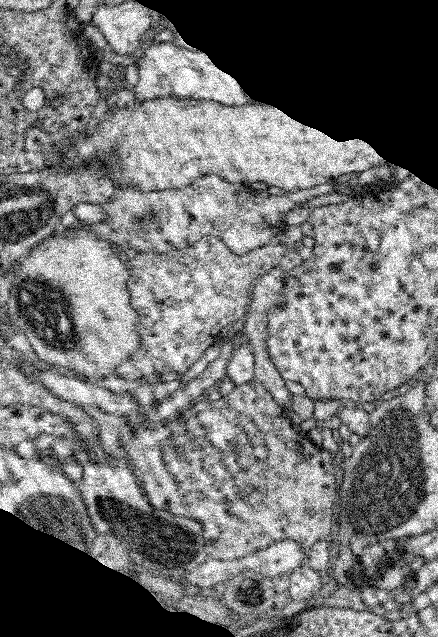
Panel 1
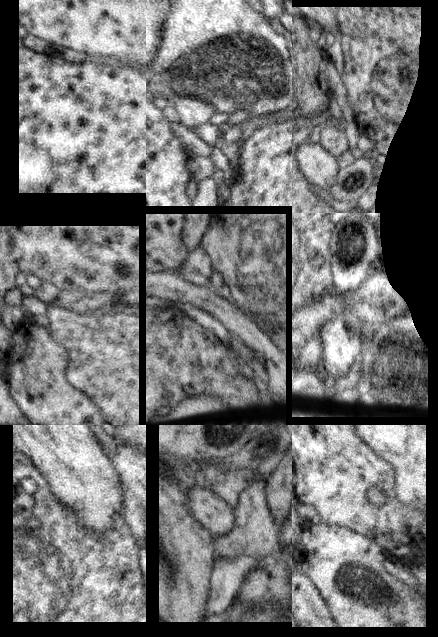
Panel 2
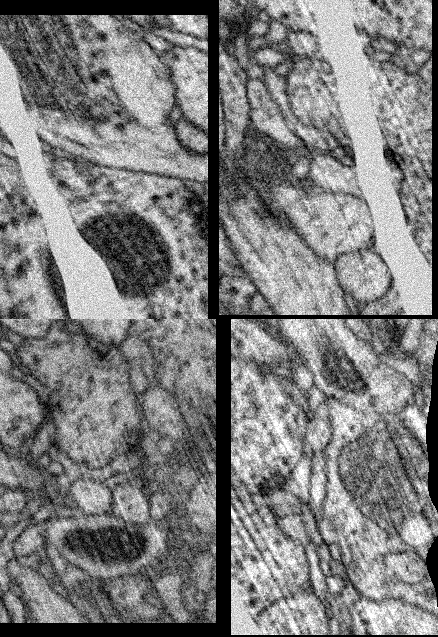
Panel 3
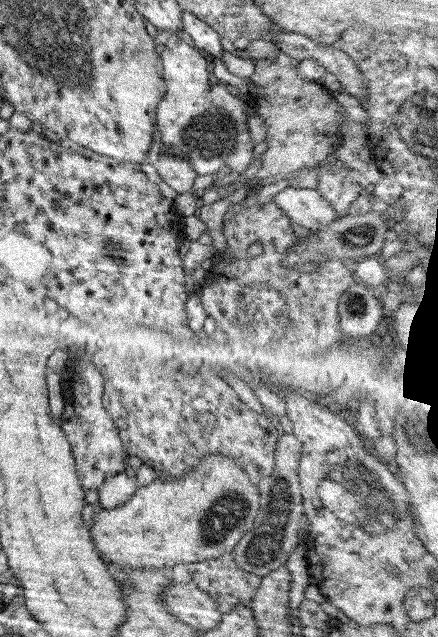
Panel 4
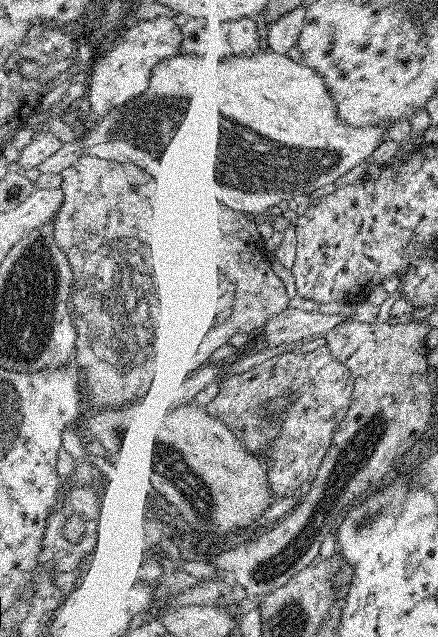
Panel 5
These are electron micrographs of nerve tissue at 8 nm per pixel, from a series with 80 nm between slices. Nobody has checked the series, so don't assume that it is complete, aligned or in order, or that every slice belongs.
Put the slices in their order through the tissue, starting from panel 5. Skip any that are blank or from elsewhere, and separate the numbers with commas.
5, 1, 2, 4, 3

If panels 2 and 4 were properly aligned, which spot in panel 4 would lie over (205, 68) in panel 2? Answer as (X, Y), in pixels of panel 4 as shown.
(183, 143)

